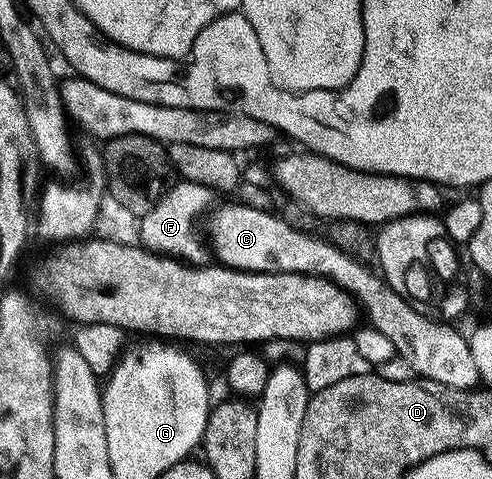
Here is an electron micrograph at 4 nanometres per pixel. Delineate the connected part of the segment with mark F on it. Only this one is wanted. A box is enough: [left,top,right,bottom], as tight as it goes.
[140,181,217,268]

